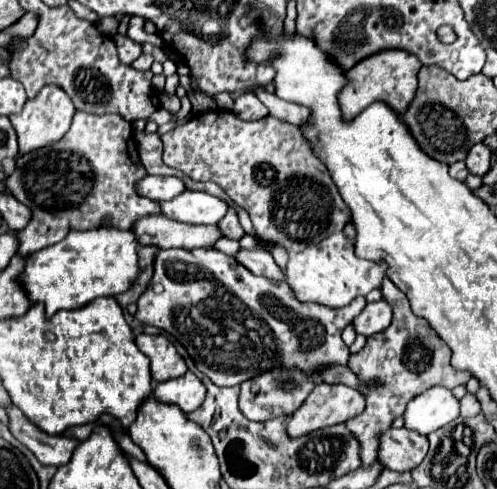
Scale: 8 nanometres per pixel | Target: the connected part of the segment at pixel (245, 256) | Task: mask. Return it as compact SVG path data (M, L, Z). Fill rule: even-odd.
M241 249L241 253L237 255L237 261L241 261L241 265L245 265L255 275L261 275L261 277L267 277L267 279L275 279L275 281L287 281L285 271L265 251Z

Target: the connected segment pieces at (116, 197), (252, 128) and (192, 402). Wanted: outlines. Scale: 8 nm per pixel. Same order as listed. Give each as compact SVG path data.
M77 111L71 129L65 133L63 139L17 157L17 167L11 175L5 177L3 185L13 193L17 201L31 209L29 225L19 231L19 255L35 253L49 245L55 245L63 241L71 229L97 229L103 227L105 221L109 221L117 229L131 229L131 225L141 217L163 213L159 203L141 197L135 189L135 185L143 177L147 177L147 171L139 159L135 139L129 133L129 127L131 123L117 113L93 115Z
M217 109L195 115L185 125L163 133L161 141L163 163L167 167L185 173L193 181L215 181L235 205L249 213L257 235L261 235L265 241L277 241L289 251L299 251L305 249L305 245L319 243L325 237L343 231L345 223L351 221L349 207L333 185L329 171L313 157L313 151L301 137L297 125L279 121L271 115L259 121L243 121L233 111Z
M187 371L177 379L169 379L157 385L153 395L163 403L177 403L185 413L191 413L205 401L207 389L197 375Z

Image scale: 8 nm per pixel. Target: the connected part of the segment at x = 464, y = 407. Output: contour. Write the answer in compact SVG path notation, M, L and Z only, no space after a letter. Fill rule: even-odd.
M467 393L467 395L461 399L461 415L463 415L463 417L475 417L479 411L481 411L479 399L477 399L473 393Z

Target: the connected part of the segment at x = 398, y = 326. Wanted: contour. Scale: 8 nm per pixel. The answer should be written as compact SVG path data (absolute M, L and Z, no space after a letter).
M391 279L383 281L383 299L393 307L393 321L387 329L371 335L361 349L361 353L355 353L349 357L349 367L355 369L359 379L363 381L377 381L377 389L361 389L367 399L367 407L357 417L349 419L349 431L357 433L361 437L361 459L363 465L371 465L377 459L377 439L383 431L387 431L393 423L393 419L403 417L403 411L407 403L417 397L419 393L427 391L429 387L443 385L447 389L453 389L455 385L467 383L471 379L469 371L457 371L453 369L451 361L451 349L445 345L441 337L429 327L429 323L423 317L417 317L411 311L409 299L401 289L393 285Z

